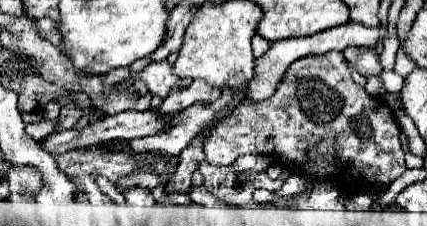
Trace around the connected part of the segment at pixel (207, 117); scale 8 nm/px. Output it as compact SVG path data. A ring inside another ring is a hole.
M230 87L222 89L222 97L210 105L192 105L190 109L174 115L174 125L162 133L134 139L130 141L130 149L134 153L146 153L146 151L160 151L166 155L180 155L182 149L188 147L188 143L204 129L206 123L214 123L218 119L218 113L224 105L228 105L232 99Z

